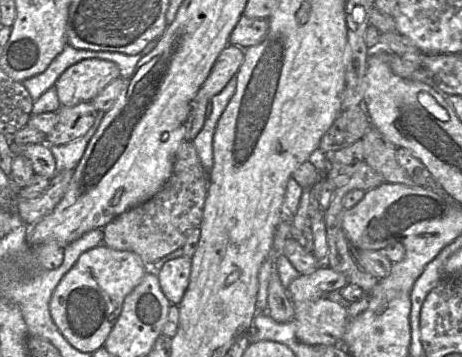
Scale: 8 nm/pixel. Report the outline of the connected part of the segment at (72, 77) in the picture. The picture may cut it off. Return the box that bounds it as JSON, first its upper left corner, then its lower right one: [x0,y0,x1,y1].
[54,58,120,106]

